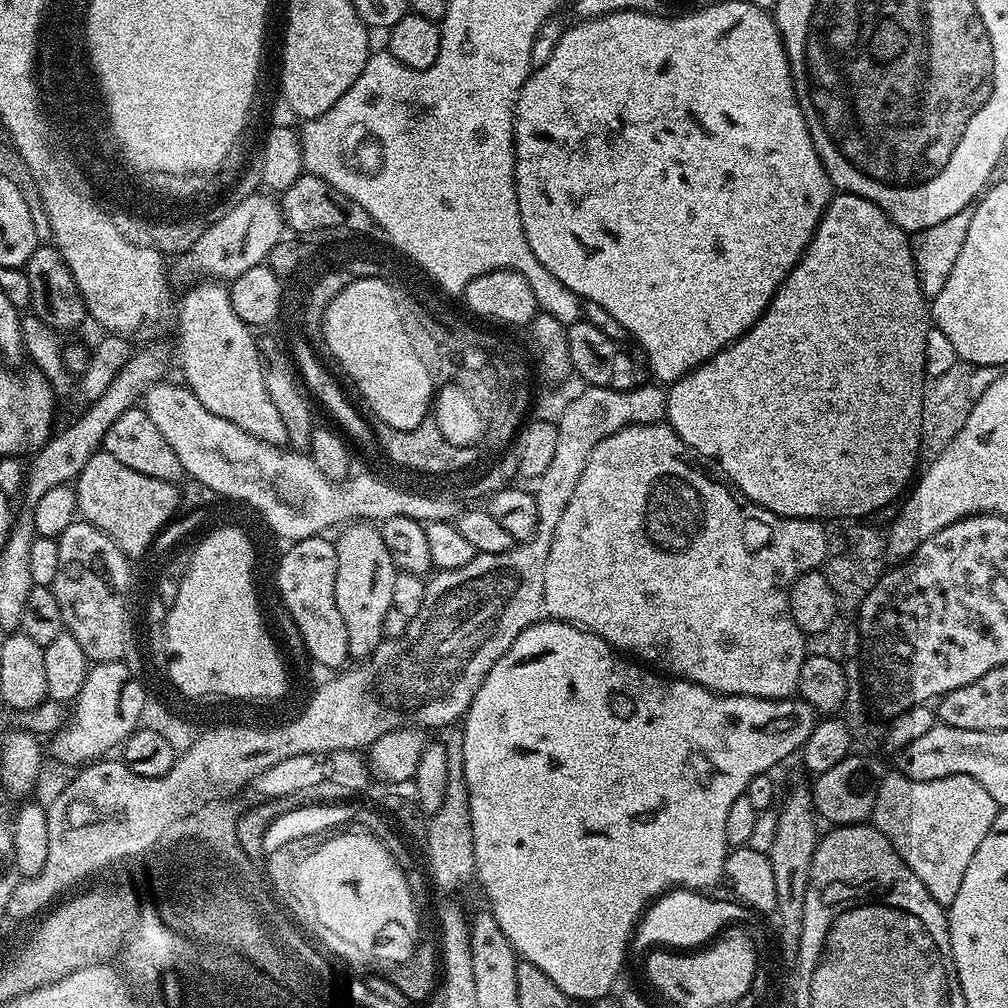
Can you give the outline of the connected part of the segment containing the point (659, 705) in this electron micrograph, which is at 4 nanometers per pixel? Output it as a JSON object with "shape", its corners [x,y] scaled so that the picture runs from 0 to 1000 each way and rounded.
{"shape":[[[537,613],[518,625],[518,629],[510,633],[510,641],[494,653],[458,711],[458,752],[462,758],[470,823],[471,872],[476,872],[484,892],[483,900],[498,921],[498,927],[508,936],[513,949],[534,958],[534,962],[543,966],[550,978],[568,993],[589,994],[608,983],[607,975],[619,956],[619,947],[625,944],[628,926],[648,894],[670,881],[702,883],[705,877],[715,876],[724,844],[720,835],[720,811],[725,798],[741,787],[744,776],[748,776],[752,768],[765,767],[766,761],[776,757],[789,742],[790,745],[797,743],[812,713],[808,703],[793,692],[757,694],[751,690],[717,690],[684,675],[664,673],[631,657],[611,663],[611,654],[612,648],[593,629],[560,615]]]}

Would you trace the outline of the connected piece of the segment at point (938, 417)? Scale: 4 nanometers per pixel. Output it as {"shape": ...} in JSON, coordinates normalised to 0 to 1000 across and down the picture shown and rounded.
{"shape":[[[950,357],[940,370],[922,374],[916,385],[916,414],[913,416],[914,443],[923,450],[934,448],[958,421],[965,401],[981,381],[989,378],[993,366],[989,362],[966,362]]]}

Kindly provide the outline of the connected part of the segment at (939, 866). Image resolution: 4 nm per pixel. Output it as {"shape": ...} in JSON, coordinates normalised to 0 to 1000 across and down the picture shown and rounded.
{"shape":[[[892,768],[878,769],[869,783],[869,798],[864,816],[887,839],[887,843],[911,867],[915,879],[923,883],[923,891],[942,898],[950,891],[958,859],[966,851],[966,843],[974,839],[974,831],[982,827],[990,799],[966,772],[946,768],[927,776],[901,774]]]}

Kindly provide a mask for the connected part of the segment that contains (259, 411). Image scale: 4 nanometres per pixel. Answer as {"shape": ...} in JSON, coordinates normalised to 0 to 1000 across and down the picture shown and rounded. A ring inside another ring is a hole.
{"shape":[[[198,280],[179,298],[179,326],[175,329],[175,341],[179,344],[179,365],[183,368],[182,380],[191,389],[204,407],[218,415],[224,415],[233,423],[260,438],[282,442],[286,440],[284,425],[275,404],[268,397],[257,363],[257,343],[255,334],[250,334],[251,326],[232,312],[226,286],[218,280]]]}

